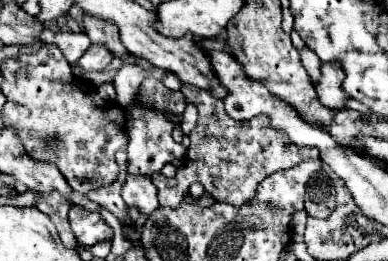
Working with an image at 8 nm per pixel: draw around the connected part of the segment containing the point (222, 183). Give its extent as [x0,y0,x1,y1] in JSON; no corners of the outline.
[152,86,320,208]

